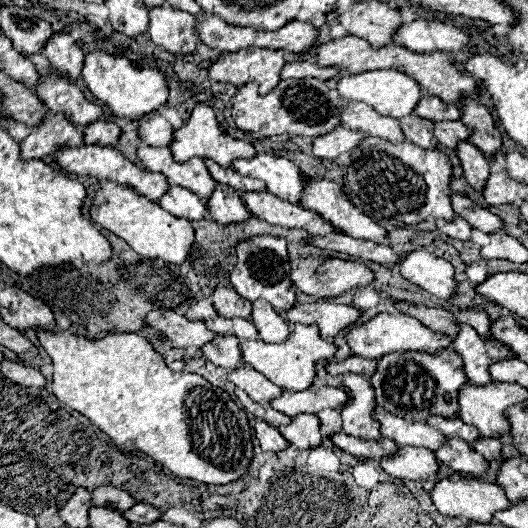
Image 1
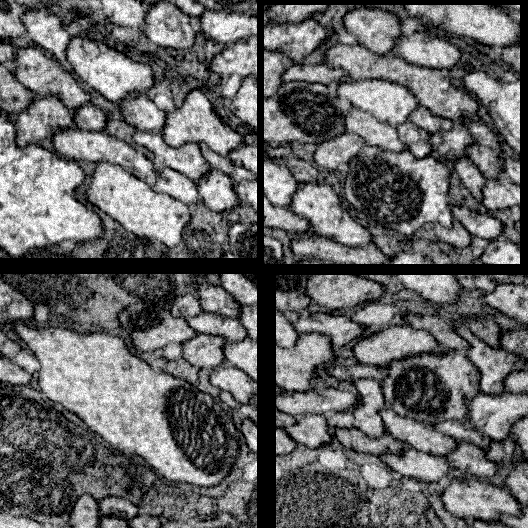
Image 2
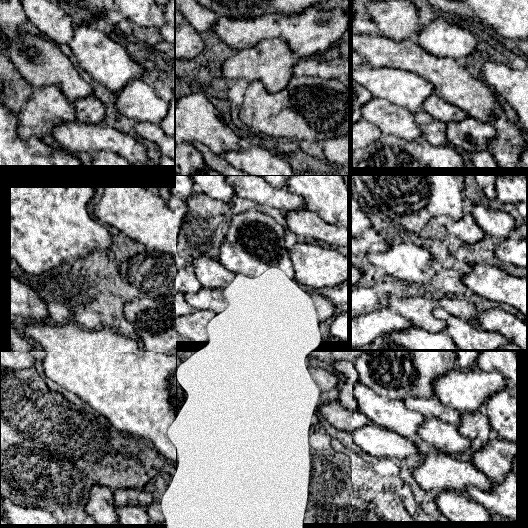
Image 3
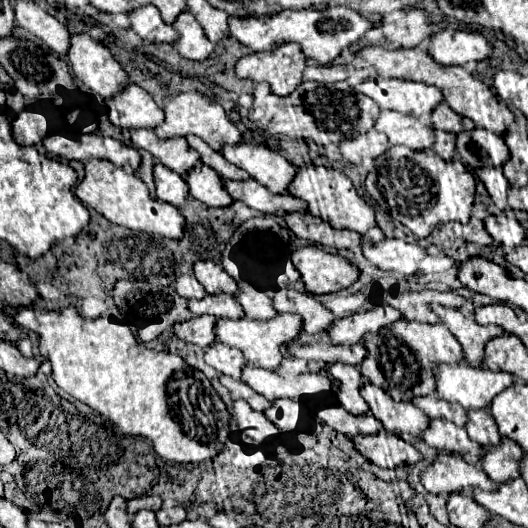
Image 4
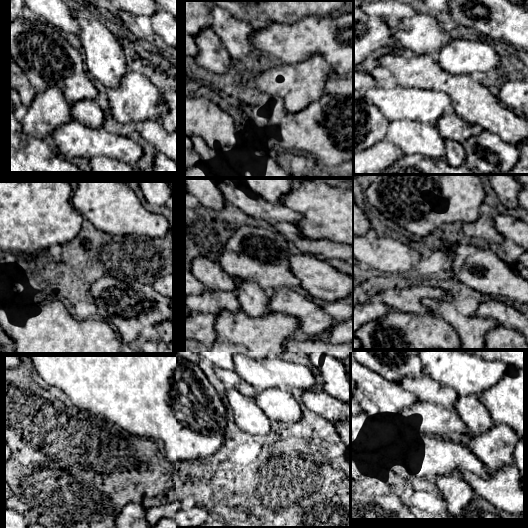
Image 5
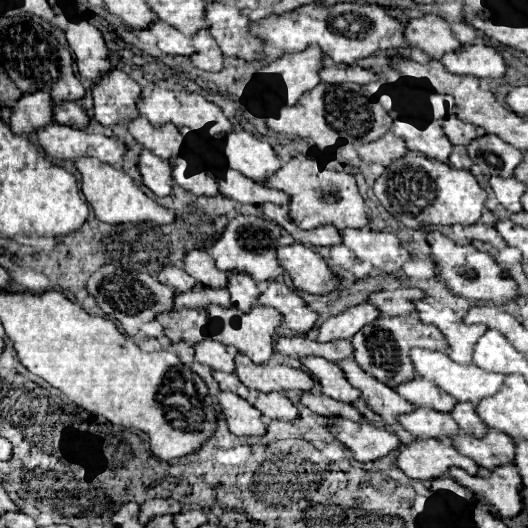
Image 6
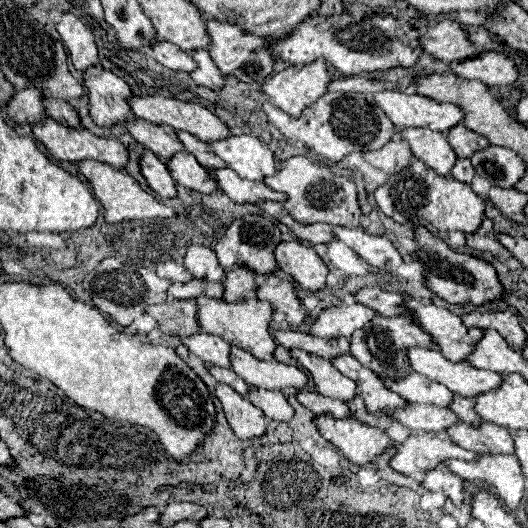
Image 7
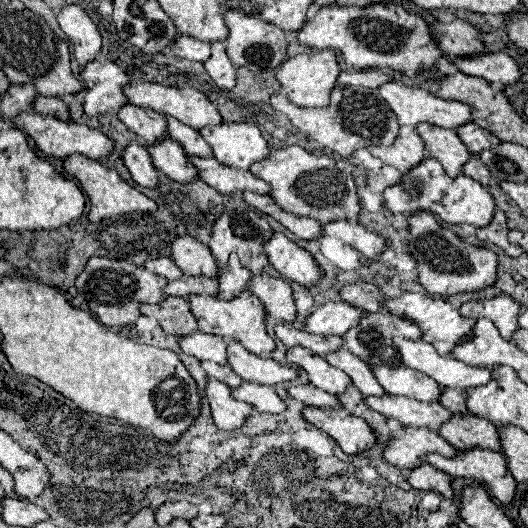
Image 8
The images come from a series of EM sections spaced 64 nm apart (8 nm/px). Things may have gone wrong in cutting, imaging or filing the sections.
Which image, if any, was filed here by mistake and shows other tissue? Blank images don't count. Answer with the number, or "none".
none

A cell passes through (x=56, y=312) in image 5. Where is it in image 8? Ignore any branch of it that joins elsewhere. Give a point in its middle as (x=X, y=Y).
(x=44, y=337)

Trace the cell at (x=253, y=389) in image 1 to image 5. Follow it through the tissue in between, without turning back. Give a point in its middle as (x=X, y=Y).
(x=219, y=352)

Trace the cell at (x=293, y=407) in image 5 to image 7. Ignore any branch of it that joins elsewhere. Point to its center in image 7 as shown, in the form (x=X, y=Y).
(x=274, y=406)

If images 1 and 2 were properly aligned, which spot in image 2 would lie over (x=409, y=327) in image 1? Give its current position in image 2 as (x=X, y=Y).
(x=426, y=342)

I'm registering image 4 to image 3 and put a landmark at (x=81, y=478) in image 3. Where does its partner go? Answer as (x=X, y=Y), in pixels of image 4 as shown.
(x=90, y=486)

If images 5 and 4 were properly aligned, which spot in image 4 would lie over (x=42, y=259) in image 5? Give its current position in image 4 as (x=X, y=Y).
(x=51, y=251)

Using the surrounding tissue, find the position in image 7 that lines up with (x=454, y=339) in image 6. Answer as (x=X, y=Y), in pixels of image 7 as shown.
(x=457, y=343)

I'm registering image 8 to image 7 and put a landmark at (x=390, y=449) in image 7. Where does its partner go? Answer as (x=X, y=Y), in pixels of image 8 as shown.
(x=389, y=446)

